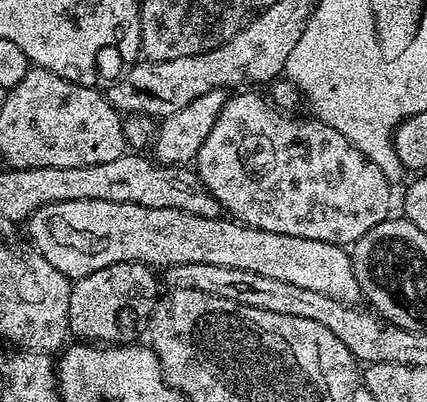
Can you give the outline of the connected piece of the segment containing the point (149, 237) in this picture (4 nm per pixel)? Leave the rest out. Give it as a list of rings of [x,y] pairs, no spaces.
[[[79,200],[78,202],[54,202],[37,210],[26,221],[31,243],[62,274],[75,282],[94,270],[114,266],[118,262],[138,262],[156,270],[178,266],[186,262],[210,262],[218,266],[230,266],[242,270],[254,270],[266,278],[282,278],[282,282],[294,282],[305,290],[318,290],[343,304],[356,304],[362,293],[354,274],[351,255],[339,244],[327,244],[306,238],[294,238],[286,234],[270,234],[266,230],[249,228],[231,218],[202,218],[186,214],[182,210],[158,210],[150,206],[138,206],[126,202],[102,202]]]

